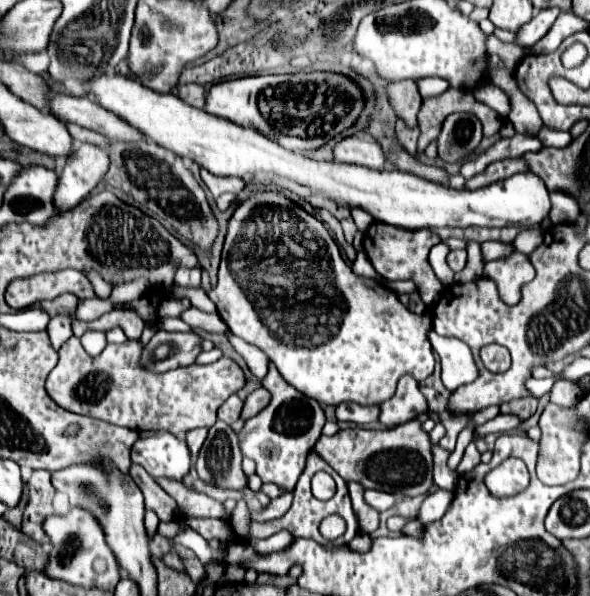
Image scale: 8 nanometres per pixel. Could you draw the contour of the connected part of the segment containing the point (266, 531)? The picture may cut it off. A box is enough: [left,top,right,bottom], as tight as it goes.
[249,451,359,545]

